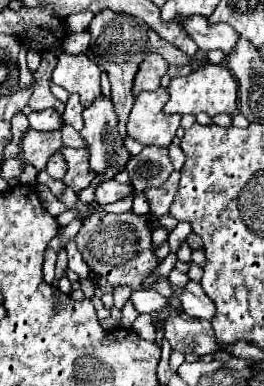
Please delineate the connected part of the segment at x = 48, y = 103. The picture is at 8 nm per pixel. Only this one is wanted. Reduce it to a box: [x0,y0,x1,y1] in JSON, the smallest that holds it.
[28,51,65,115]

